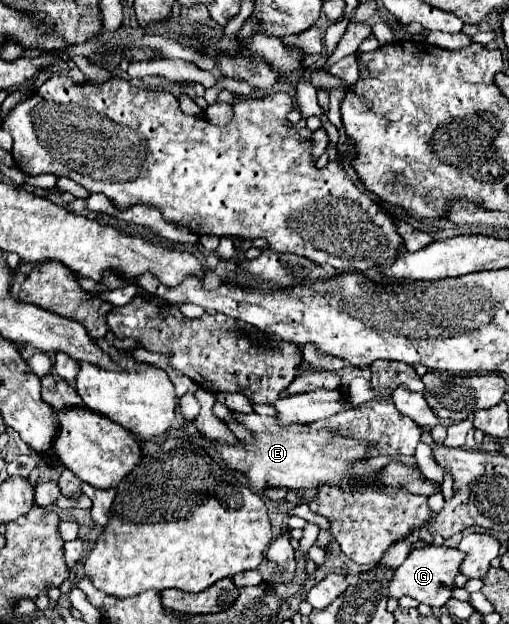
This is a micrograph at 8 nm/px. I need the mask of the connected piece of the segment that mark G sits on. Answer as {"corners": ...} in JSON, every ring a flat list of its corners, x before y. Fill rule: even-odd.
{"corners":[[427,546,423,550,413,550,409,558,395,568,395,576,389,584,389,596,391,598,403,598,411,596,421,604,427,604,431,608,443,608,447,600,451,598,451,584,455,576,459,574,459,568,465,560,465,552,457,548,447,548,447,546]]}

